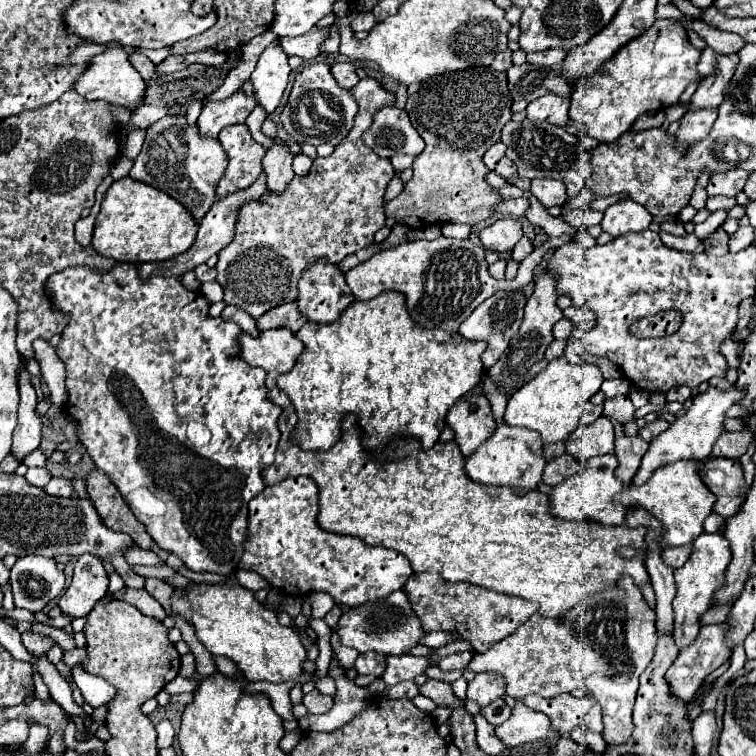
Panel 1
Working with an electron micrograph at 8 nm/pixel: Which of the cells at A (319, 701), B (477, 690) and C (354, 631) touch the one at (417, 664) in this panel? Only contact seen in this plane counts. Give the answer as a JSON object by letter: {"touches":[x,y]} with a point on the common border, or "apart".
{"A":"apart","B":"apart","C":{"touches":[396,654]}}

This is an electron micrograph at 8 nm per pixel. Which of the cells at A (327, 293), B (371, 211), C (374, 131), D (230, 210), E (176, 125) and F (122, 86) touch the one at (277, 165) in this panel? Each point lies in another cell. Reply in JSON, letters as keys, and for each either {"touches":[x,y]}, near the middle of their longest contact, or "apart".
{"A":"apart","B":{"touches":[284,191]},"C":"apart","D":{"touches":[267,179]},"E":"apart","F":"apart"}

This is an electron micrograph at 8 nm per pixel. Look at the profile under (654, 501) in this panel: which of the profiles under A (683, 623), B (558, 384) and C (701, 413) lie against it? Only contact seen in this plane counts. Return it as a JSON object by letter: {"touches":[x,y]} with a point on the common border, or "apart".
{"A":{"touches":[696,537]},"B":"apart","C":{"touches":[663,466]}}

